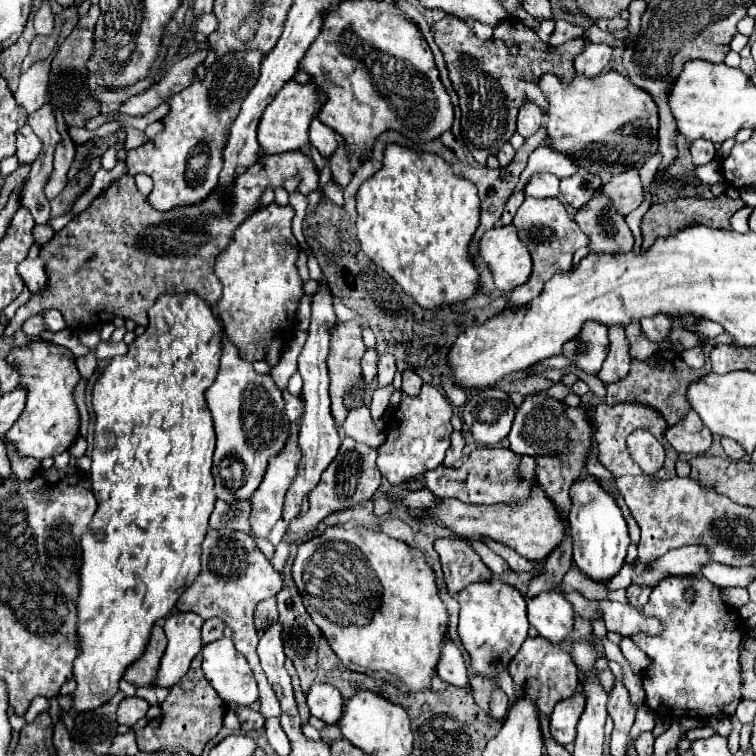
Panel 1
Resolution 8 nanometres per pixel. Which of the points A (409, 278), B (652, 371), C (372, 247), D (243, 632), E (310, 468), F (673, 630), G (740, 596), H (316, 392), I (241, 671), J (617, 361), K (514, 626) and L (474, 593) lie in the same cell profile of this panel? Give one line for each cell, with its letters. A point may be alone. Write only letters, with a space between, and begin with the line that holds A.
A C
B
D
E H
F
G
I
J
K L

